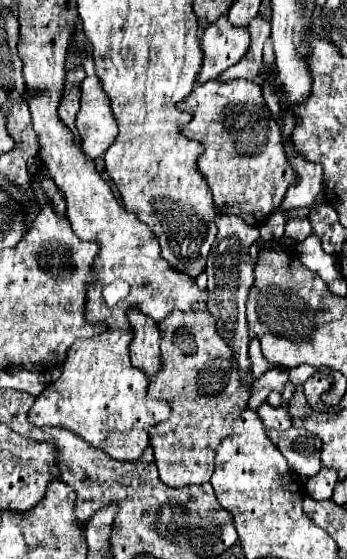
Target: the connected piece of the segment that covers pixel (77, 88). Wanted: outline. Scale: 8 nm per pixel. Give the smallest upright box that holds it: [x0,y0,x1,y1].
[59,67,85,143]

